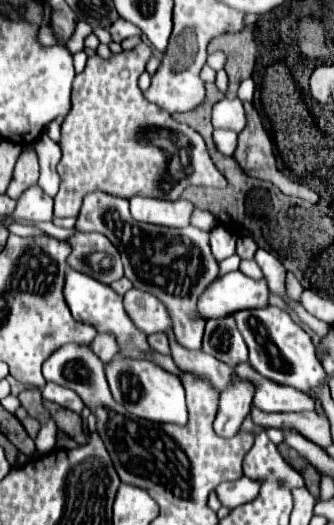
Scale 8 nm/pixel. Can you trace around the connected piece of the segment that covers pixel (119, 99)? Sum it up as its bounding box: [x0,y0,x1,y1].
[54,37,228,218]

